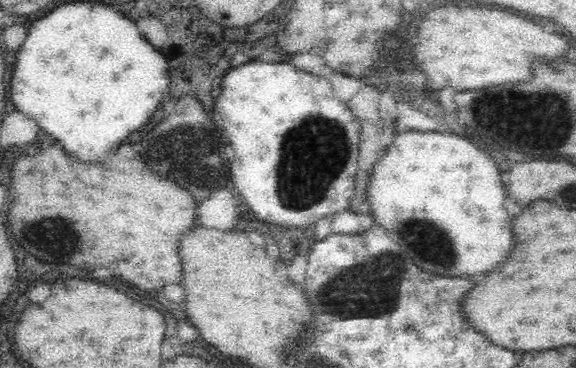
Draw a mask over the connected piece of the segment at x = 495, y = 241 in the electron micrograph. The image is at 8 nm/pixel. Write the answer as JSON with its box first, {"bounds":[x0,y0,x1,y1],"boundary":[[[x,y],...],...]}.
{"bounds":[367,130,514,277],"boundary":[[[404,130],[399,134],[396,134],[391,141],[391,144],[386,148],[386,151],[381,155],[381,159],[373,169],[373,174],[371,175],[371,180],[369,181],[367,187],[367,197],[368,201],[371,205],[371,214],[373,214],[373,218],[377,221],[388,233],[388,237],[392,241],[395,241],[405,253],[406,257],[410,258],[414,264],[418,266],[418,268],[430,273],[434,274],[434,276],[442,276],[442,277],[472,277],[472,275],[476,275],[476,273],[482,273],[482,275],[486,275],[486,273],[492,273],[496,267],[500,267],[498,263],[504,263],[506,259],[508,259],[508,255],[510,255],[510,251],[514,249],[514,235],[512,235],[512,229],[510,229],[510,215],[506,213],[506,209],[504,209],[504,183],[502,183],[502,179],[500,179],[500,169],[498,169],[498,165],[496,162],[492,161],[484,151],[480,151],[480,146],[476,141],[472,141],[470,137],[474,137],[474,135],[467,137],[460,137],[457,134],[454,134],[454,131],[450,133],[438,133],[438,132],[417,132],[414,130]]]}

